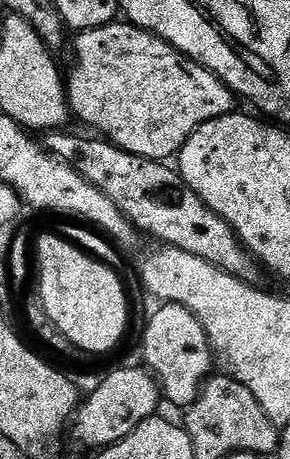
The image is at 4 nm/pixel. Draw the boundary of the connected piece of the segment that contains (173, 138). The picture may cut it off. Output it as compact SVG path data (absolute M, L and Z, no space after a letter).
M130 23L119 24L84 29L74 34L75 66L71 69L71 77L69 73L65 81L67 108L74 120L76 117L81 124L96 129L91 130L96 134L105 134L106 140L127 153L141 155L150 161L166 162L178 154L189 135L193 135L201 123L236 112L235 93L221 79L217 79L217 75L165 43L165 39Z

